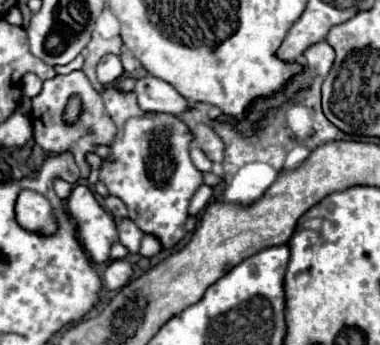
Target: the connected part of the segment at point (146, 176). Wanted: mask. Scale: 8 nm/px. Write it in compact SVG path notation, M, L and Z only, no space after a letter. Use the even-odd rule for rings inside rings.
M107 88L103 92L103 102L105 102L105 110L107 114L113 110L113 114L117 114L119 118L113 118L113 122L117 122L117 134L109 146L109 156L103 162L101 168L101 182L105 182L105 186L109 188L109 194L119 196L127 210L129 210L129 218L143 230L149 232L153 236L157 236L163 244L165 250L173 248L183 236L185 236L185 220L189 218L189 200L195 194L195 190L203 184L203 176L201 172L193 166L191 158L189 158L189 142L193 140L191 132L171 132L163 122L155 120L153 114L139 114L139 116L129 116L125 120L125 94L115 92L115 88Z

